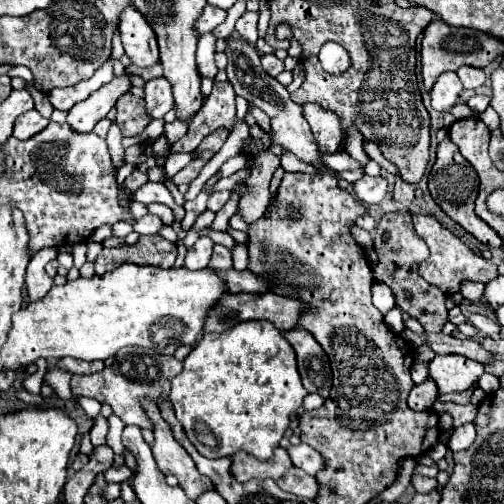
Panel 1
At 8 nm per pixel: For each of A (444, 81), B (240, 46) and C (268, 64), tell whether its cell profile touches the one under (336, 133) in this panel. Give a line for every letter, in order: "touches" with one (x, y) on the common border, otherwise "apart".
A: apart
B: touches (311, 130)
C: apart

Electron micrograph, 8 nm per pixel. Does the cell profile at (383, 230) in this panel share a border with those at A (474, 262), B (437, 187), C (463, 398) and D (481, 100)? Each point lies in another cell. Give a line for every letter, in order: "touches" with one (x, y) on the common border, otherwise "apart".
A: touches (425, 259)
B: apart
C: apart
D: apart

